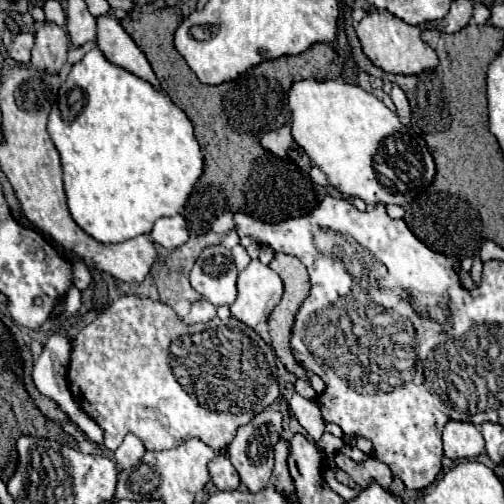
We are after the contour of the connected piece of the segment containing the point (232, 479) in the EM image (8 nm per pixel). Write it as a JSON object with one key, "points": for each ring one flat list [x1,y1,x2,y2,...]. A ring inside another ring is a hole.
{"points":[[217,453,217,457,209,463,209,473,217,489,237,489,241,483,239,473,235,471,225,453]]}

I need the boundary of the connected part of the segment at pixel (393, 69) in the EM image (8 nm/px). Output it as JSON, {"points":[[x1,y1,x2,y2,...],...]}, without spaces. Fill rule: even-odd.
{"points":[[377,11,365,15,359,25,355,27,359,43,363,47,363,53,371,59,373,65,381,67,387,73,401,73,401,75,417,75,425,69,433,69,437,65,435,51,421,41,419,27,409,25,401,21,399,17,393,17,389,11]]}

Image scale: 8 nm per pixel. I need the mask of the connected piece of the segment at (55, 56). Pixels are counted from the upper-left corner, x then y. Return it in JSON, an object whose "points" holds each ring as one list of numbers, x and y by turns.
{"points":[[45,21,35,31,35,47,31,53,31,65,49,73,61,71,67,61,69,39,67,31,57,23]]}

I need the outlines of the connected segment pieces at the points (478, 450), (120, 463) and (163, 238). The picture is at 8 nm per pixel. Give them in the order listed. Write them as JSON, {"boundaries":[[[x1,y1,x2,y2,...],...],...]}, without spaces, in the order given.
{"boundaries":[[[449,421,443,429,443,451,449,459,475,459,485,451,485,441,473,423]],[[127,435,121,443,121,447,115,451,117,469,123,471,123,469,129,469,129,467,137,465,137,461,141,461,143,453,145,453,145,447,143,447,141,439,135,437,135,435]],[[181,215,175,217,161,217,153,231,151,231,151,239,159,245,163,245,165,249,173,251,177,247,181,247,187,241,189,233,187,233,187,225,185,219]]]}

